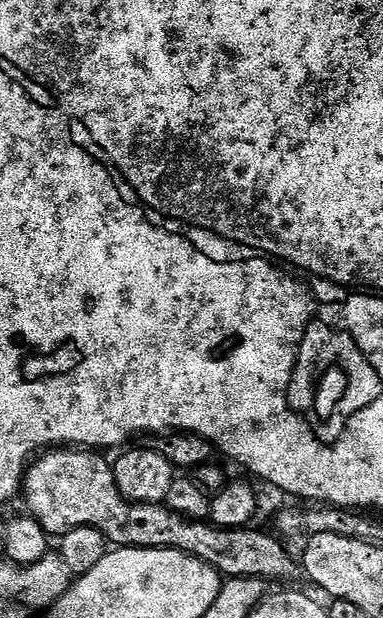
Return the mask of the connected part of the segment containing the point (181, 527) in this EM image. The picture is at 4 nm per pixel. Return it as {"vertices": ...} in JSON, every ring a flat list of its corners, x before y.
{"vertices":[[58,447,37,454,29,462,22,480,22,499,28,502,27,514,36,519,41,529,49,536,60,537,65,532,80,526,96,527,116,547,173,547,175,551,184,551,187,555,198,557,210,565,221,576,239,579,242,576,271,581,271,579,294,579,300,575,300,565,292,559,283,543,271,532,266,533,255,527,216,527,211,521,197,521,169,511,167,506,159,503,133,503,118,489,112,472,112,463,104,460,99,450,73,449]]}

